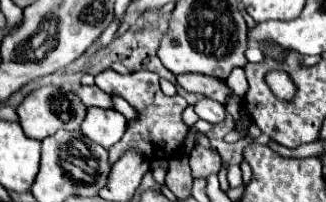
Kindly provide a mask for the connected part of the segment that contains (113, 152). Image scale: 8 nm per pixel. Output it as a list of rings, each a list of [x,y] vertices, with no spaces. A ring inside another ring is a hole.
[[[107,69],[107,71],[103,71],[95,77],[95,85],[99,89],[103,89],[105,93],[123,97],[141,115],[139,121],[133,127],[127,129],[123,139],[109,149],[109,161],[111,163],[115,163],[117,157],[121,157],[123,151],[127,151],[131,147],[137,147],[141,153],[145,153],[145,149],[151,149],[153,155],[163,151],[163,157],[171,157],[175,151],[179,151],[183,139],[187,137],[187,125],[181,119],[181,113],[185,111],[187,101],[181,95],[165,97],[159,89],[159,75],[157,73],[135,71],[135,73],[129,73],[129,75],[121,75],[121,73],[115,73],[113,69]]]

